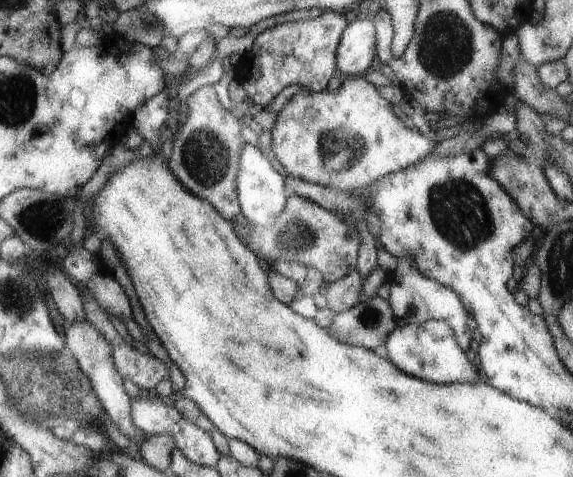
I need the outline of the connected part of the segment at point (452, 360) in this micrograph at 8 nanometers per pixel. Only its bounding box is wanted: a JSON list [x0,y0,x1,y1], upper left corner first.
[379,320,479,385]

